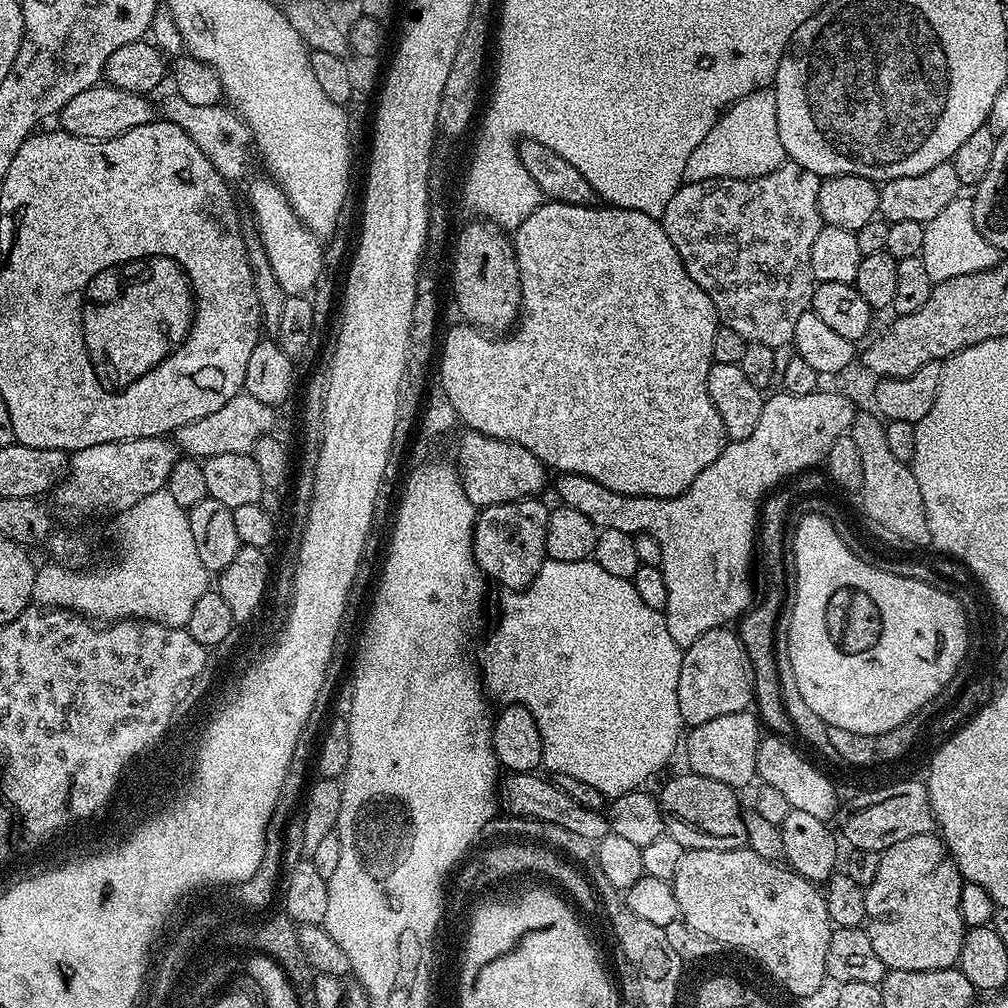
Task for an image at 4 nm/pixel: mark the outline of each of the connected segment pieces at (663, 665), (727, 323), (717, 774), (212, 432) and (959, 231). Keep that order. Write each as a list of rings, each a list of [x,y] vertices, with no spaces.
[[[592,558],[579,560],[578,562],[558,562],[557,560],[545,559],[542,570],[534,578],[534,582],[529,588],[522,588],[511,593],[512,596],[504,604],[504,609],[500,612],[500,625],[493,630],[488,636],[488,641],[484,644],[484,649],[480,652],[480,668],[484,671],[484,684],[500,699],[501,705],[521,704],[526,706],[526,710],[530,710],[530,714],[534,714],[534,722],[538,726],[538,730],[542,734],[542,746],[544,747],[543,767],[549,768],[552,774],[570,774],[570,778],[578,778],[578,782],[586,782],[586,786],[594,786],[594,790],[598,790],[606,798],[615,798],[626,794],[627,792],[635,792],[639,789],[636,780],[632,780],[632,772],[636,772],[636,768],[640,768],[640,764],[656,764],[656,760],[660,760],[660,756],[666,756],[670,761],[677,755],[676,743],[681,743],[682,732],[680,736],[680,728],[682,729],[682,721],[680,719],[680,711],[678,710],[678,674],[682,670],[682,658],[684,653],[682,649],[675,644],[667,629],[667,622],[664,620],[663,612],[658,610],[650,610],[650,606],[646,606],[646,602],[642,602],[642,598],[638,598],[638,590],[634,590],[631,579],[622,577],[614,577],[607,570],[602,570]]]
[[[785,162],[778,170],[753,180],[714,178],[693,184],[685,182],[674,198],[666,202],[662,217],[666,238],[674,242],[674,250],[678,250],[686,266],[686,274],[706,290],[723,327],[738,330],[746,341],[774,349],[792,344],[798,318],[811,309],[814,281],[810,270],[810,250],[822,227],[818,210],[820,182],[821,177],[810,170]]]
[[[752,710],[738,714],[722,714],[722,718],[702,722],[702,726],[691,729],[686,736],[687,771],[696,772],[702,778],[714,778],[714,782],[726,782],[726,786],[743,790],[751,780],[757,779],[756,763],[761,739],[762,725]]]
[[[241,394],[230,398],[222,410],[214,410],[214,414],[206,414],[206,418],[198,418],[198,422],[190,422],[174,433],[174,443],[188,458],[207,458],[214,454],[251,453],[256,443],[273,431],[272,423],[276,416],[273,405],[258,402],[258,398]]]
[[[961,194],[954,202],[949,202],[940,213],[924,225],[922,262],[926,262],[926,271],[930,273],[933,282],[958,278],[962,274],[985,272],[1000,263],[1002,253],[994,247],[982,234],[978,234],[978,226],[974,226],[972,201],[967,195]]]

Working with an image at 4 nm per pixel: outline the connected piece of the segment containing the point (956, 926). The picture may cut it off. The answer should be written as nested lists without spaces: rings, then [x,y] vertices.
[[[918,834],[914,838],[905,838],[902,842],[894,842],[894,846],[890,846],[884,852],[880,853],[880,861],[878,862],[878,874],[874,878],[874,882],[866,885],[864,897],[866,898],[866,931],[870,938],[870,946],[874,946],[874,954],[878,954],[878,958],[882,958],[885,969],[888,970],[942,970],[943,968],[957,967],[960,951],[962,950],[962,942],[964,941],[964,933],[966,925],[962,918],[962,910],[960,909],[960,886],[962,877],[958,866],[952,861],[952,855],[948,852],[948,847],[944,841],[936,834]]]

